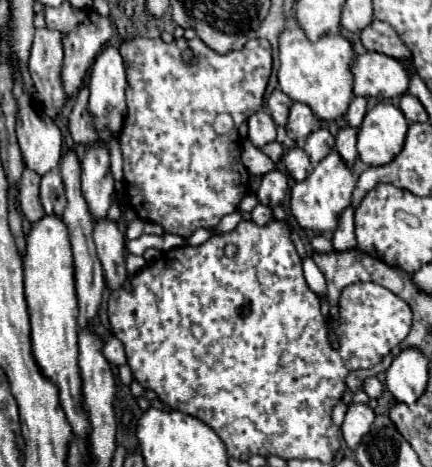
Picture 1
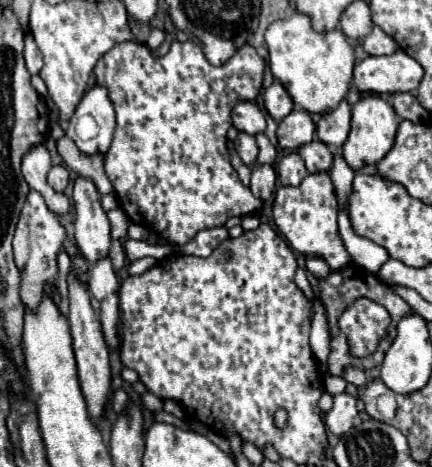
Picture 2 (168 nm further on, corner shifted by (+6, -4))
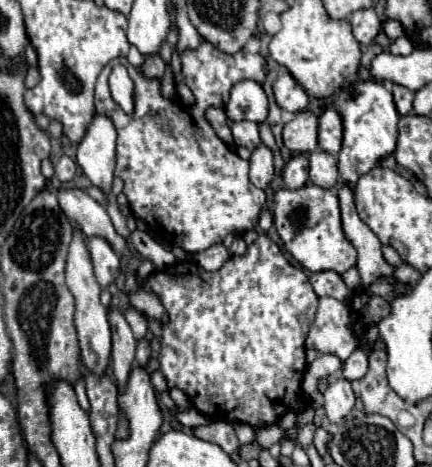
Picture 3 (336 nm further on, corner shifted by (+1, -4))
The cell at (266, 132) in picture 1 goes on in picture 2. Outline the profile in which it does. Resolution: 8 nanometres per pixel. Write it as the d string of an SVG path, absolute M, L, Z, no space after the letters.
M238 101L232 107L232 125L238 131L246 131L250 135L262 133L266 129L266 119L258 109L256 101Z

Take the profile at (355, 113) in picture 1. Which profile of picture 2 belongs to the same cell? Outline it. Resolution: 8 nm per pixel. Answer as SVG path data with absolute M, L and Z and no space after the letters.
M340 101L340 105L332 111L326 111L316 127L316 135L326 145L342 147L348 137L348 125L350 125L350 113L348 103Z

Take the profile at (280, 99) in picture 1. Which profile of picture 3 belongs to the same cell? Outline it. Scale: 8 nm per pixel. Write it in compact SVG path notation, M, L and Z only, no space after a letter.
M281 71L281 75L273 83L273 93L275 93L277 105L291 113L303 111L309 103L309 97L303 91L303 87L287 71Z

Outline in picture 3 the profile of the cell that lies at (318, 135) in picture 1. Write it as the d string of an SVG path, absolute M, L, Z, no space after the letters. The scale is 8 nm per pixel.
M321 149L309 153L309 179L325 189L333 189L339 181L337 157Z

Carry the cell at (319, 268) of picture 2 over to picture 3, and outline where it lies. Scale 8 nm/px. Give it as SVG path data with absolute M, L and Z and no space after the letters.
M333 271L313 273L309 281L319 297L335 297L339 301L349 301L353 297L353 291L343 283L343 277L339 273Z

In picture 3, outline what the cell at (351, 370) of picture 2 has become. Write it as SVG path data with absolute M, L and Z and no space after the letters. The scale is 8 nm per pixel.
M355 349L351 357L343 363L341 375L347 381L355 381L355 379L361 379L365 373L367 373L367 355L363 349Z

